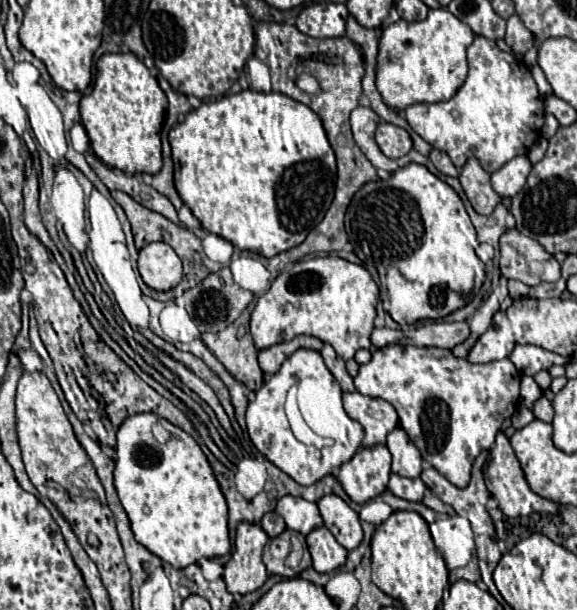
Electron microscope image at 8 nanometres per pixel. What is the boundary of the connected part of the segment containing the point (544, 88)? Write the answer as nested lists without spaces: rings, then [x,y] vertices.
[[[534,65],[531,68],[532,77],[538,87],[540,95],[543,97],[550,96],[553,94],[553,90],[548,83],[542,69],[538,65]]]

